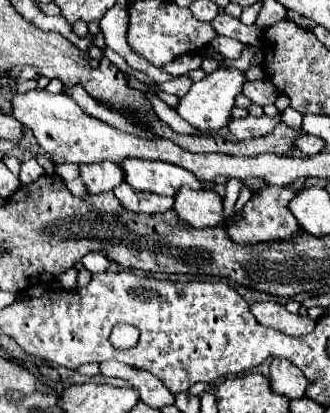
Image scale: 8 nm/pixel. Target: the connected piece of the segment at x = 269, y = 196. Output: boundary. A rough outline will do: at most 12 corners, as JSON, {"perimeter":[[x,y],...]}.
{"perimeter":[[270,185],[226,231],[238,243],[280,241],[300,229],[290,189]]}

